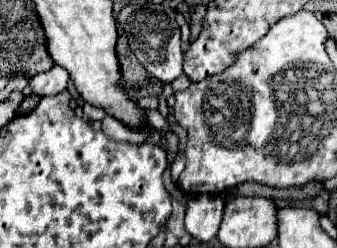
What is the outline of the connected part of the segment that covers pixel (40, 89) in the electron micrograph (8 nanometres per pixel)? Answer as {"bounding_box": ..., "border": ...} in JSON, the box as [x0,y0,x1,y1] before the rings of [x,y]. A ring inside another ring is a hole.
{"bounding_box":[29,65,69,97],"border":[[[55,65],[53,69],[45,71],[45,73],[39,73],[39,75],[33,75],[31,81],[29,81],[29,87],[35,95],[43,97],[43,95],[55,95],[55,93],[61,93],[67,89],[67,83],[69,83],[69,75],[63,67]]]}

